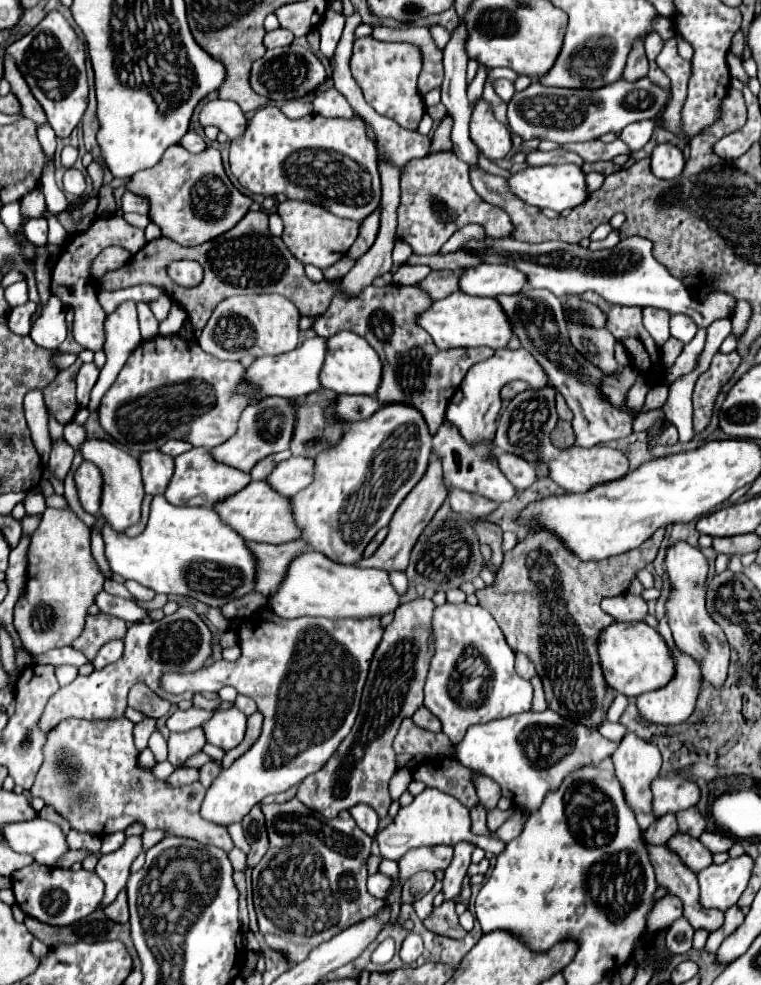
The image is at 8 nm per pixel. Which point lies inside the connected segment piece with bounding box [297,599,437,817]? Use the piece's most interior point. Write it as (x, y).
(358, 772)

